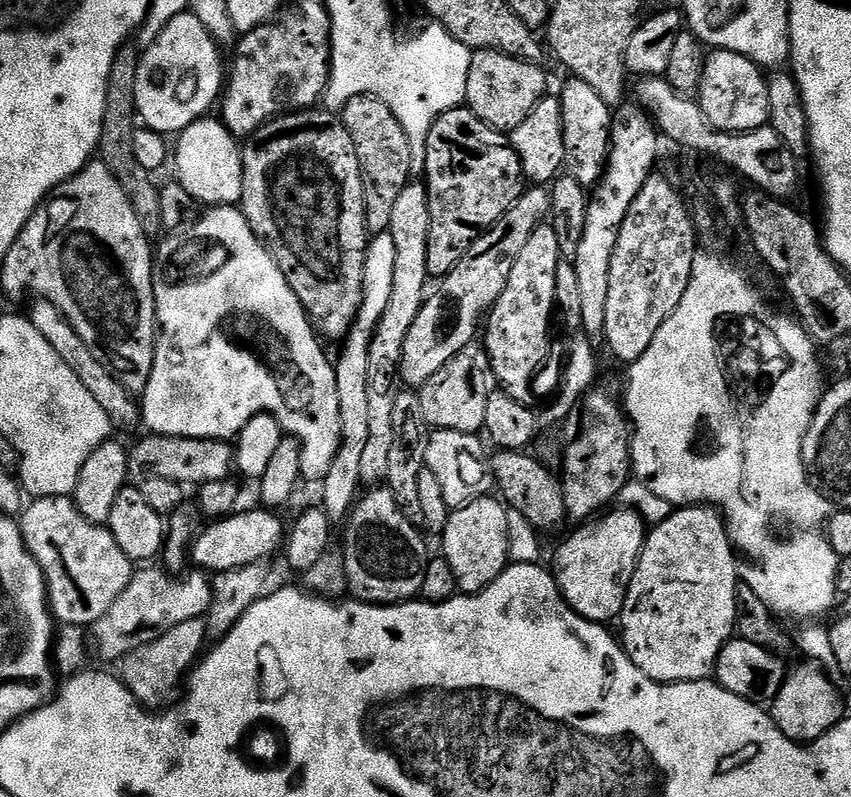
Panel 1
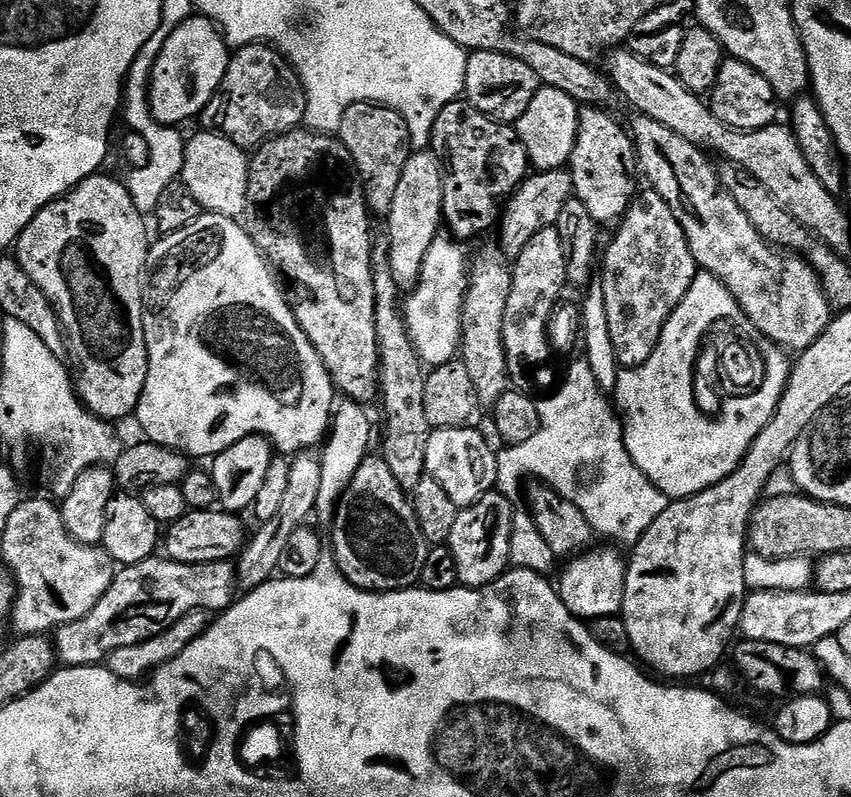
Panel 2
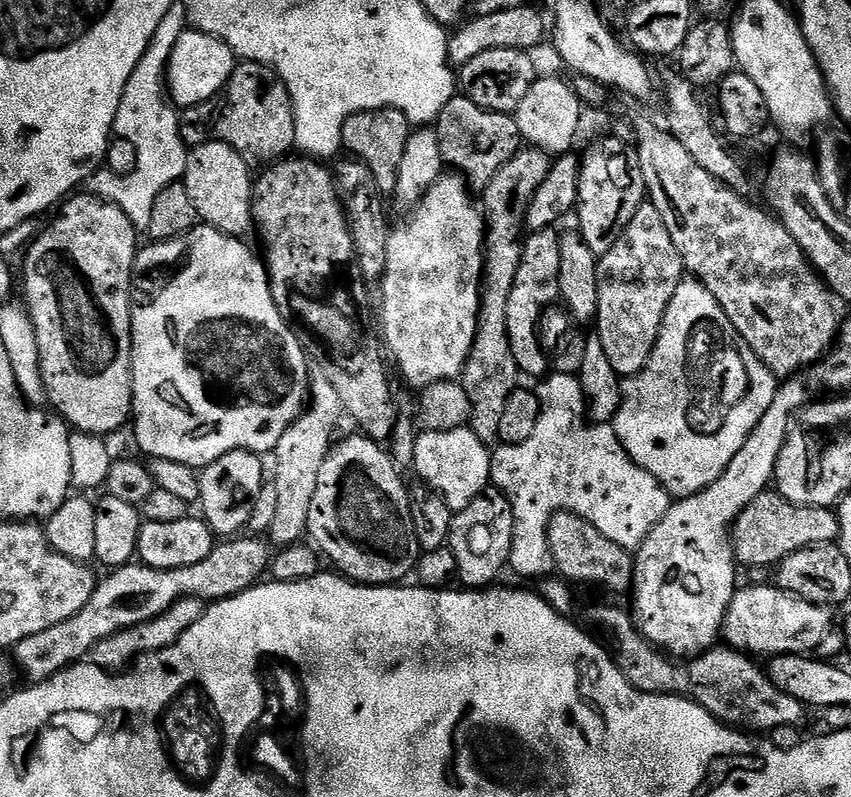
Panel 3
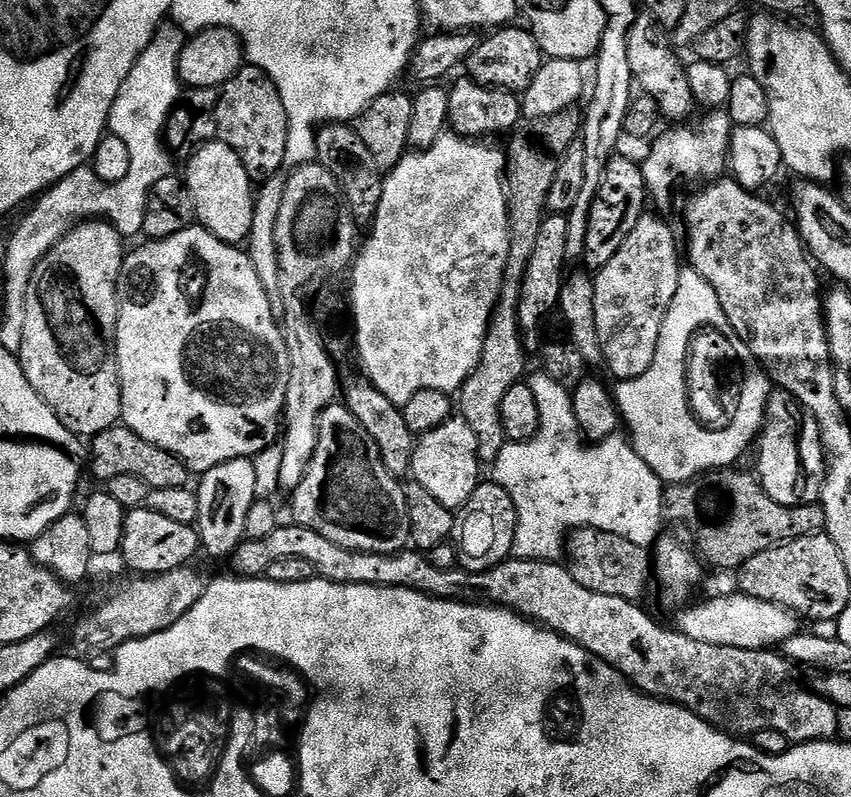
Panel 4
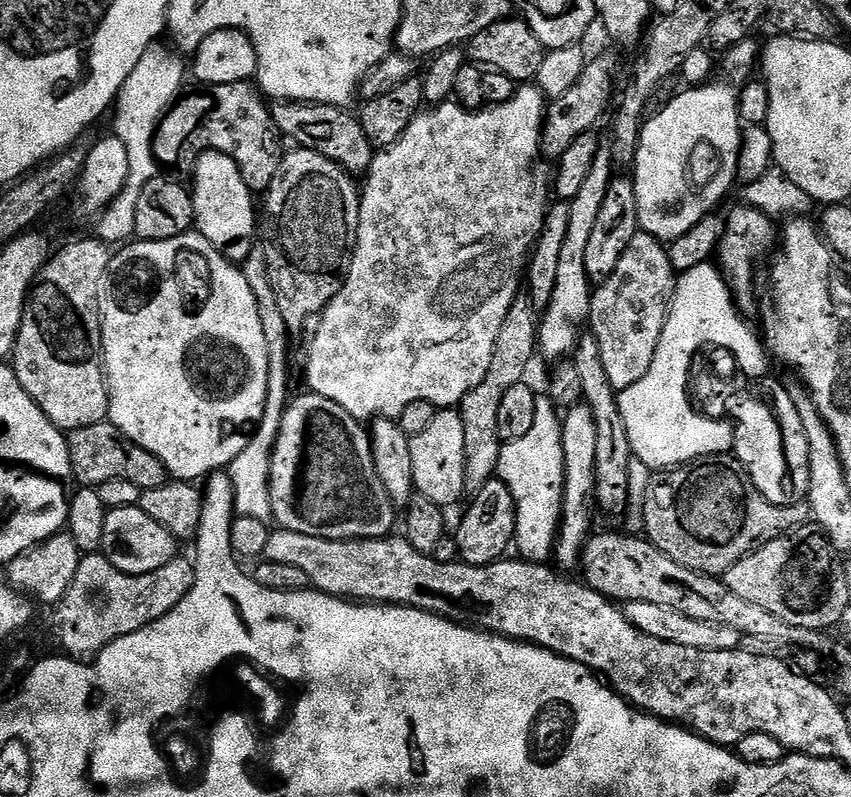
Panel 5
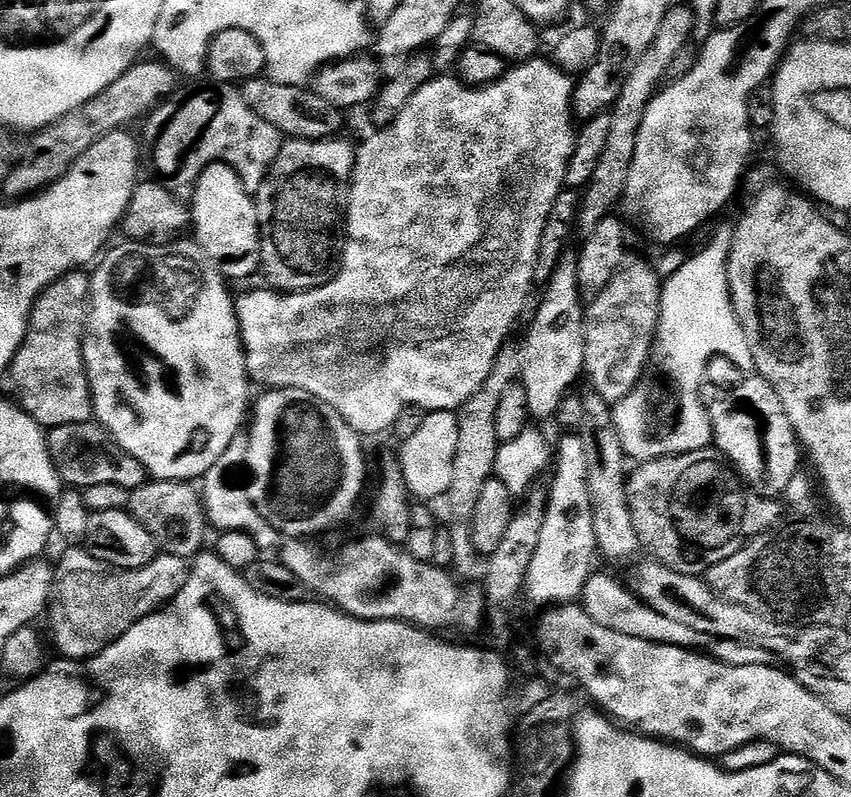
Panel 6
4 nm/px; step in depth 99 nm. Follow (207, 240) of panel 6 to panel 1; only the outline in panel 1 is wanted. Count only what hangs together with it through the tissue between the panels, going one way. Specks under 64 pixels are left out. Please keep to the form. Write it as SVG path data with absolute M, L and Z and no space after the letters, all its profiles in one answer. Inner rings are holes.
M219 118L195 120L174 140L175 179L201 206L236 206L242 198L244 158L237 137Z

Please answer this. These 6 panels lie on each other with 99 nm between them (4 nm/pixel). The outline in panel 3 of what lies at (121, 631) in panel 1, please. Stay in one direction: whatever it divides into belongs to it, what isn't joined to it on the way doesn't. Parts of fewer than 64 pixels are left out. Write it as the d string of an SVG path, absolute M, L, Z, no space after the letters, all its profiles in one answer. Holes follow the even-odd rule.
M228 538L217 543L212 552L202 558L189 568L175 568L174 570L158 570L139 562L125 564L123 568L117 568L107 573L108 577L101 579L96 585L94 594L90 594L90 602L74 614L74 618L66 618L66 622L58 622L58 626L50 626L50 630L42 630L42 634L30 634L30 638L22 638L14 649L14 663L19 675L24 676L29 685L40 684L43 680L49 680L52 676L57 676L65 668L72 667L87 661L91 657L94 646L102 640L108 638L110 634L118 634L130 626L138 626L142 622L150 622L158 618L174 602L178 602L184 596L193 596L205 602L215 602L218 600L228 600L231 596L242 594L248 588L255 588L257 584L265 579L269 571L274 555L269 541L264 538L252 538L256 540L240 540L244 538Z

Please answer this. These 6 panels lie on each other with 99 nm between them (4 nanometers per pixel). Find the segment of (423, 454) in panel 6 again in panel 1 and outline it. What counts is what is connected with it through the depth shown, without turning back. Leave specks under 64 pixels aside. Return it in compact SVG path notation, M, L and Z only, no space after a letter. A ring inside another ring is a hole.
M435 429L429 438L426 449L426 467L438 478L442 485L442 494L446 498L449 510L466 506L475 500L489 495L493 491L492 461L489 449L484 449L485 441L479 435L458 430Z

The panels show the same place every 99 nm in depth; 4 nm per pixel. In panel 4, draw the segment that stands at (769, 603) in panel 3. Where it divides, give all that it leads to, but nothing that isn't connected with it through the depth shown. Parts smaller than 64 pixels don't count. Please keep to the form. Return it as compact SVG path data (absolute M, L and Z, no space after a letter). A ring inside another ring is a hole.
M735 595L716 596L713 600L698 604L694 608L685 607L677 615L681 616L674 621L675 627L682 634L686 634L686 638L694 638L694 642L710 642L710 646L730 646L755 652L787 645L788 641L801 631L801 617L790 609L778 606L774 602L762 602L762 598Z

